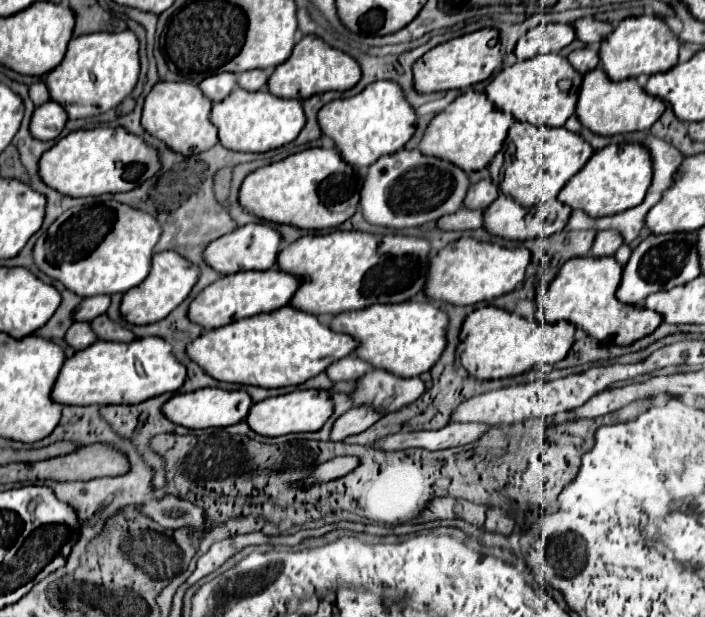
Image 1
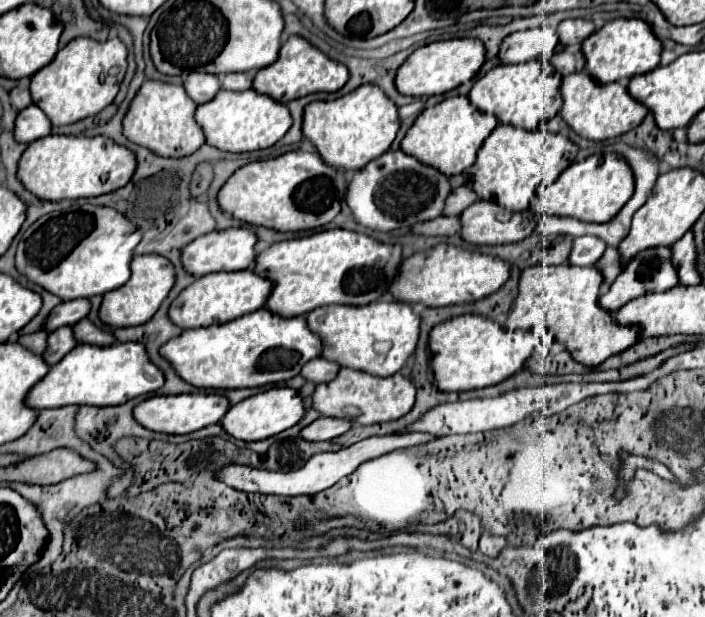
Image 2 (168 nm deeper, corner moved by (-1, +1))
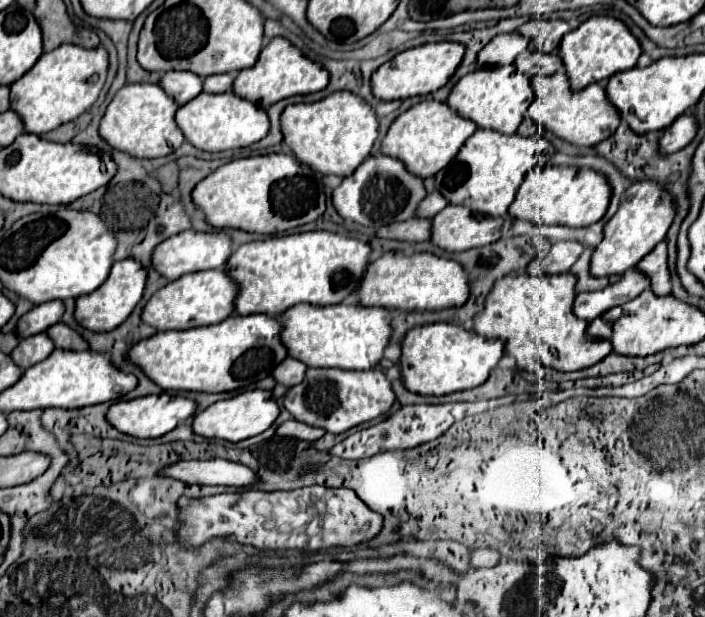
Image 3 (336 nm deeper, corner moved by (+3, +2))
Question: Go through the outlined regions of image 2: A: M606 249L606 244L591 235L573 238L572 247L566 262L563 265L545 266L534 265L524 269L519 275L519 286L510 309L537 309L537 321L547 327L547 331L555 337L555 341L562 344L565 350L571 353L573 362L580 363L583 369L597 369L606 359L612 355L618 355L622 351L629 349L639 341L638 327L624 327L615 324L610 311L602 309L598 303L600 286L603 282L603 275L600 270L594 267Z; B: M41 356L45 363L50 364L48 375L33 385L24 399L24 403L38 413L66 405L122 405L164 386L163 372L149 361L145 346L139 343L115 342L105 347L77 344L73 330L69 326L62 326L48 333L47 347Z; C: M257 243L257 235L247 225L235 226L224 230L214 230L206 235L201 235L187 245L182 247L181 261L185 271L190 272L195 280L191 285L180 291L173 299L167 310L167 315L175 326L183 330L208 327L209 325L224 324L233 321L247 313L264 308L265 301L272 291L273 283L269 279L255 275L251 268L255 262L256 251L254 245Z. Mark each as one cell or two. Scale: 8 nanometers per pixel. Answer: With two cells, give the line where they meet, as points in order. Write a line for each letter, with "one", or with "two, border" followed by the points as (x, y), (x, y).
A: two, border (566, 262), (578, 266), (593, 266)
B: two, border (77, 344), (63, 356), (50, 366)
C: two, border (250, 268), (242, 268), (235, 271), (209, 272), (196, 277)

